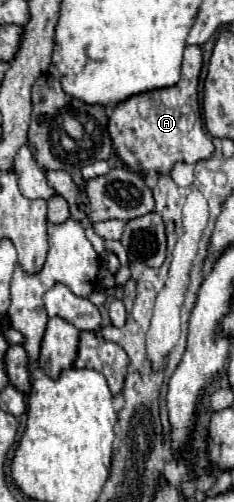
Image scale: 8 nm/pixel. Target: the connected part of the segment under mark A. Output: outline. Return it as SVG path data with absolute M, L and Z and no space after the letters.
M186 46L182 76L178 84L130 96L110 110L108 132L112 136L116 154L122 158L126 166L138 172L156 170L160 174L168 174L178 160L196 164L212 156L214 144L204 134L200 104L198 104L200 70L202 70L202 48Z

